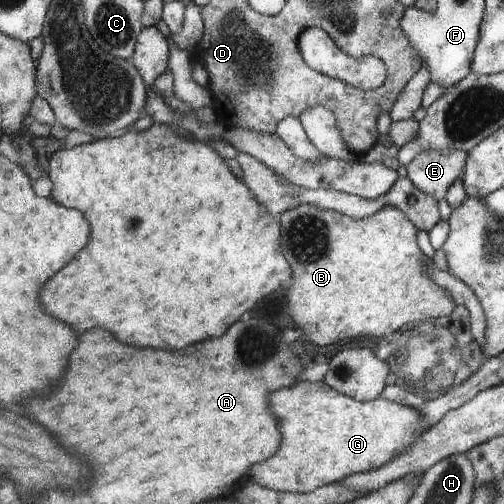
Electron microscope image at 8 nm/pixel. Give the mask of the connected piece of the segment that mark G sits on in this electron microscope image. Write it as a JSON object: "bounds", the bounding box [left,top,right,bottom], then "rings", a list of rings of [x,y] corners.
{"bounds":[248,381,431,492],"rings":[[[302,381],[290,388],[272,392],[270,412],[276,416],[278,428],[282,428],[282,448],[278,448],[278,456],[272,456],[262,464],[254,464],[254,468],[250,468],[248,481],[278,492],[312,492],[325,485],[342,482],[346,476],[382,468],[408,446],[418,442],[422,434],[431,427],[426,424],[426,418],[419,409],[382,397],[368,402],[358,401],[336,392],[324,381]]]}

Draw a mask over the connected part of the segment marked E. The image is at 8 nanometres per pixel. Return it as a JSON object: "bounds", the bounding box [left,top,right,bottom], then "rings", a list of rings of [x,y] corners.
{"bounds":[405,150,467,200],"rings":[[[424,150],[405,168],[410,182],[424,192],[442,200],[448,188],[465,172],[467,152],[460,150]]]}

